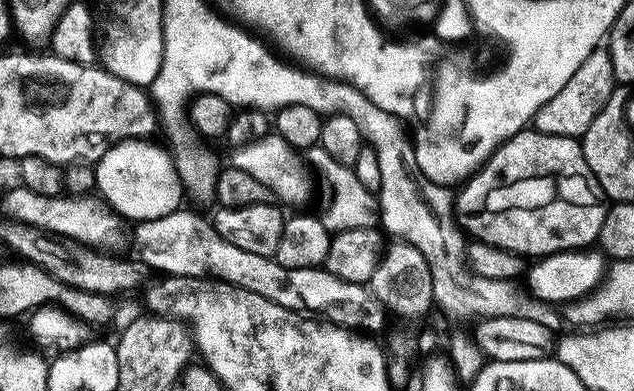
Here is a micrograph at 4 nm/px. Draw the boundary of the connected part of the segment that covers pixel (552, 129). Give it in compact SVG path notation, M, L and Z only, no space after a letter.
M609 48L594 49L592 55L588 55L580 67L576 67L576 75L572 75L572 79L568 79L568 83L564 83L564 87L560 87L560 91L556 91L556 95L552 95L552 99L548 99L548 103L544 103L541 111L535 114L533 128L548 135L581 139L588 131L592 119L600 115L604 103L608 103L615 88L616 78Z

